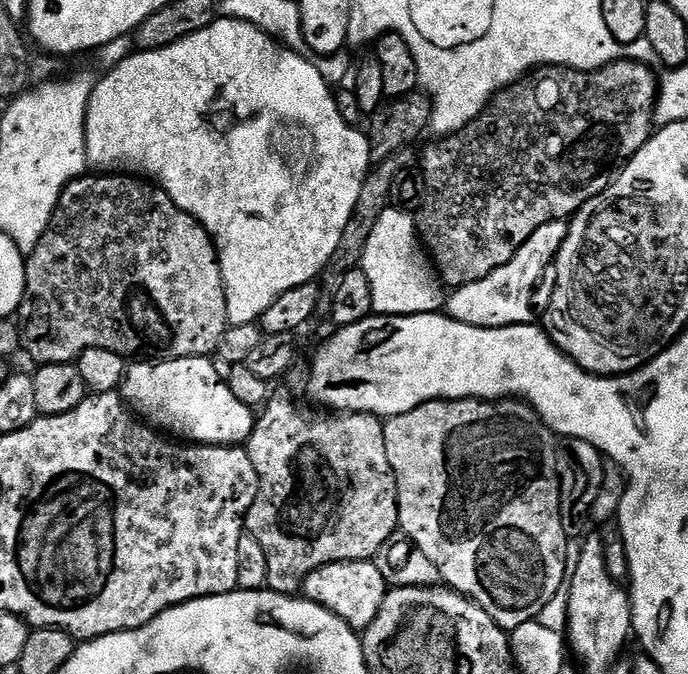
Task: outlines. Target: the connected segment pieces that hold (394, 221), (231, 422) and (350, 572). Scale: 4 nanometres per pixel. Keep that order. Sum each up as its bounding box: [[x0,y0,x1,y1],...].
[[360,206,445,316],[122,356,254,446],[302,560,386,630]]

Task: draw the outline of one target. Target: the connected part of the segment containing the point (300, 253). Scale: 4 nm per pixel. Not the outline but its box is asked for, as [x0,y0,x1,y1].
[84,18,373,324]

